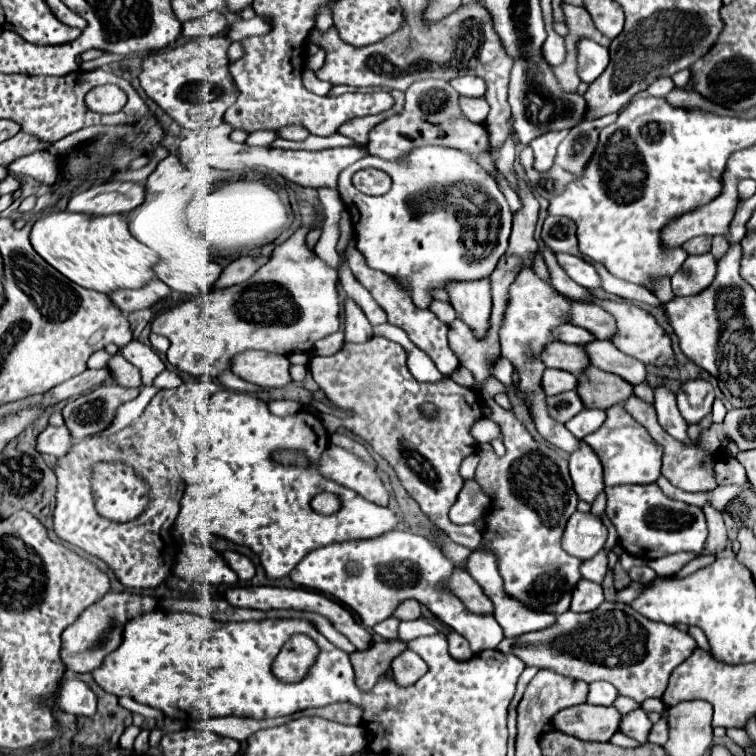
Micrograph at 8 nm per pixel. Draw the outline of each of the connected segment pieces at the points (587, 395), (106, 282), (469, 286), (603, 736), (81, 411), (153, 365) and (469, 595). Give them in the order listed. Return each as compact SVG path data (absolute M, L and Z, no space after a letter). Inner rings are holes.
M589 366L585 372L579 374L577 394L585 402L585 408L607 410L627 400L633 394L633 386L621 380L617 374Z
M65 210L37 220L29 234L35 252L57 272L83 288L109 294L113 290L143 288L149 280L157 278L153 272L153 266L159 262L157 252L129 232L125 216L87 216Z
M489 278L467 282L453 280L453 284L445 284L445 292L449 294L449 302L457 316L469 324L477 336L485 336L489 330L491 314Z
M593 704L565 708L553 718L553 726L557 730L593 742L609 742L611 736L619 730L619 722L621 714L615 706Z
M99 386L89 394L75 400L67 400L63 408L65 424L75 440L89 438L103 432L115 418L115 410L133 400L139 394L137 388L123 386Z
M131 340L129 344L121 346L119 348L119 354L131 362L133 366L139 368L139 372L143 374L143 386L151 386L153 384L153 378L165 368L161 358L157 356L157 352L151 352L149 346L145 346L143 342L139 340Z
M455 570L451 580L449 580L449 588L461 598L461 602L477 614L487 614L493 616L493 602L485 596L485 592L481 590L481 586L467 574L461 570Z

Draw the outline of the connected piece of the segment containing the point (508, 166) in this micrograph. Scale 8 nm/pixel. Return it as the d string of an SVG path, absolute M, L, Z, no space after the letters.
M511 134L499 151L499 156L497 157L495 164L500 172L506 177L511 188L518 193L518 177L514 170L515 157L515 143L513 141L513 134Z

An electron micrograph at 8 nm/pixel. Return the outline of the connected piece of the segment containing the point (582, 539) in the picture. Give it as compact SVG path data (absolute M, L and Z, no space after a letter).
M575 512L565 528L563 534L563 548L581 558L593 558L599 550L603 550L607 542L607 526L591 512Z

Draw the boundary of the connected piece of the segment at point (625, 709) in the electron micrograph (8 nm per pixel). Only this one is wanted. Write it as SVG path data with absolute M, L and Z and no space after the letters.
M619 696L619 698L615 700L615 704L617 704L617 708L621 710L621 714L629 714L629 712L633 712L633 710L641 708L641 704L639 704L639 702L635 702L635 700L627 698L627 696Z

